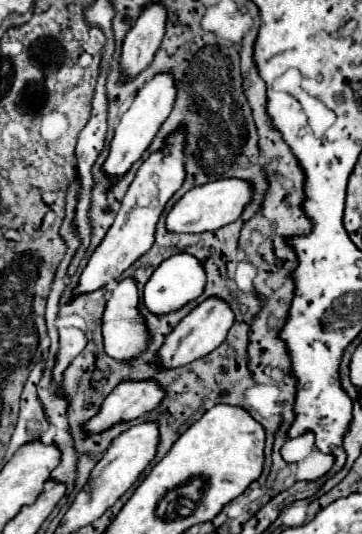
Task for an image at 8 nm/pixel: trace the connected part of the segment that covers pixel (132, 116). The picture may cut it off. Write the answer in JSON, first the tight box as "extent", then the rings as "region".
{"extent":[101,73,175,185],"region":[[[169,73],[155,75],[133,97],[131,107],[125,111],[121,123],[115,129],[115,135],[113,135],[113,139],[109,143],[109,155],[107,155],[107,159],[105,159],[103,167],[101,167],[111,185],[119,183],[129,173],[129,169],[143,157],[143,153],[149,149],[151,141],[155,139],[159,127],[167,119],[167,113],[171,113],[173,103],[175,103],[175,81],[173,81],[173,77]]]}

